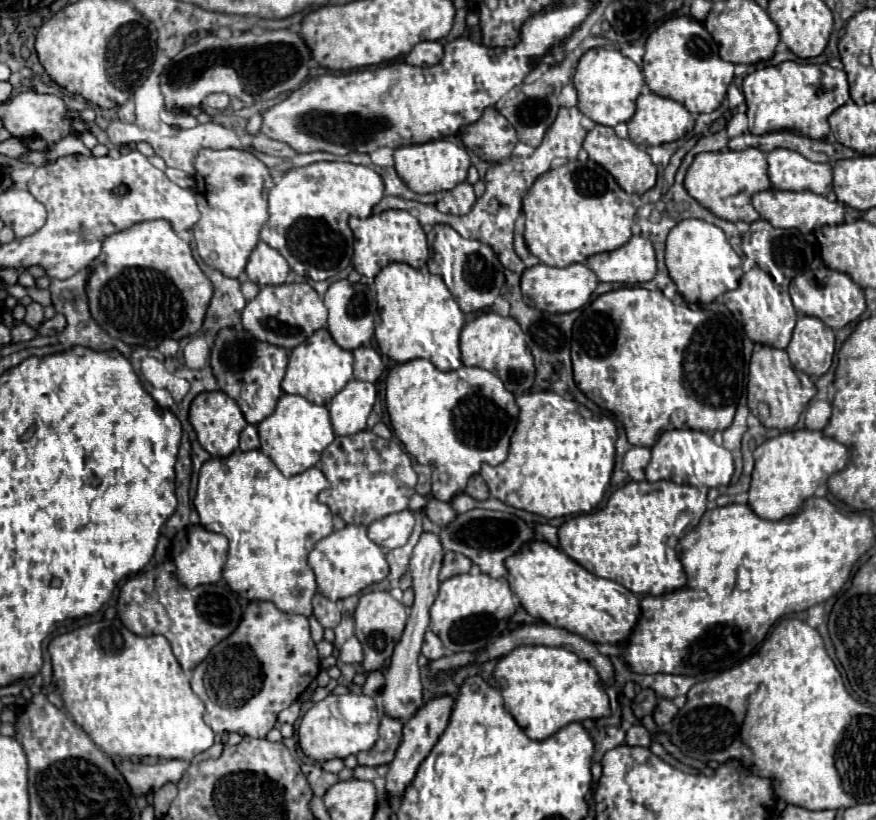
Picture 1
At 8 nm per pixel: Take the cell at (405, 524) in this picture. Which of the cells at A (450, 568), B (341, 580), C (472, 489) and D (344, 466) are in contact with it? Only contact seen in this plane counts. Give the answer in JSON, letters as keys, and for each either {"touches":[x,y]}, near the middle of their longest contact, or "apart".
{"A":"apart","B":{"touches":[372,539]},"C":"apart","D":{"touches":[387,515]}}

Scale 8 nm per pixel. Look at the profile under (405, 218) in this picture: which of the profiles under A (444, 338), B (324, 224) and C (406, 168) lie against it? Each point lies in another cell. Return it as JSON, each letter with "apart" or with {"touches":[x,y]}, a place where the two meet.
{"A":{"touches":[401,262]},"B":{"touches":[352,233]},"C":"apart"}

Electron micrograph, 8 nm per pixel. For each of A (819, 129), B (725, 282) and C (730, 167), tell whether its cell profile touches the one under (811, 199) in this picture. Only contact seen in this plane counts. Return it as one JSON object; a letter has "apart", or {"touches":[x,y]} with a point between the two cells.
{"A":"apart","B":"apart","C":{"touches":[752,202]}}

